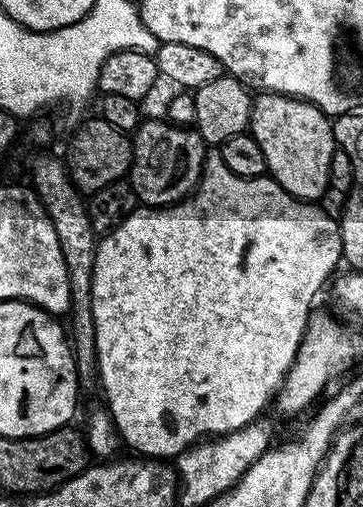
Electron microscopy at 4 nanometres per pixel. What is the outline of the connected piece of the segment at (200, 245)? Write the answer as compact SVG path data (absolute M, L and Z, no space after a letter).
M212 148L207 151L202 176L189 198L183 198L169 208L139 208L129 214L117 228L97 239L88 315L90 314L94 321L94 350L98 353L98 374L102 377L102 390L106 393L107 402L105 405L117 437L121 441L123 438L134 449L131 451L135 455L145 456L150 460L177 459L179 454L196 442L244 429L265 411L262 409L269 402L271 405L282 379L290 371L298 346L302 343L306 319L312 312L310 305L313 304L318 289L326 281L327 285L339 269L338 262L340 266L343 261L342 228L339 219L335 215L333 218L328 211L321 210L320 207L321 205L313 202L300 202L293 198L279 182L269 176L241 178L236 176L236 172L228 172L228 164L224 164L220 152L217 148Z

